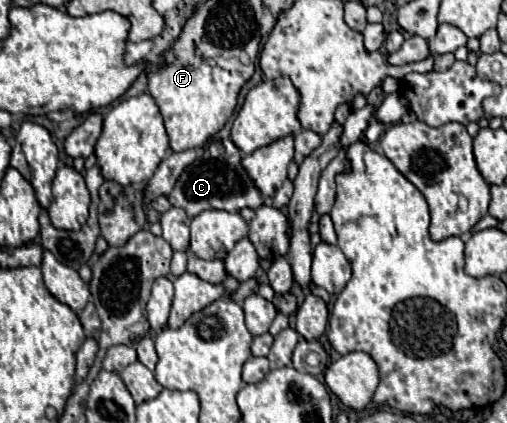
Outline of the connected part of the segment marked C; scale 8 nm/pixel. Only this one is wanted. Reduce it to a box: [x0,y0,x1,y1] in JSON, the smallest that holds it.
[168,139,264,217]

